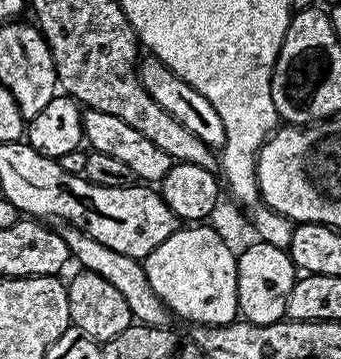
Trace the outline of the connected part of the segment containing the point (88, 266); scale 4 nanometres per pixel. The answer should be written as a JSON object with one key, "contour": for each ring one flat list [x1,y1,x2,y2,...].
{"contour":[[65,223,57,226,60,239,68,243,68,251,75,262,79,261,81,268,88,273,100,275,100,279,108,279,116,291,120,291,120,296,124,298,124,303,128,303,128,311,131,318,137,324,151,325,152,327,167,328,171,324,172,314,167,309,165,303,160,300,152,291,148,283,145,264,139,258,120,255,120,251,112,251,112,247,104,247,104,243,96,243,92,235,84,235,75,225]]}

